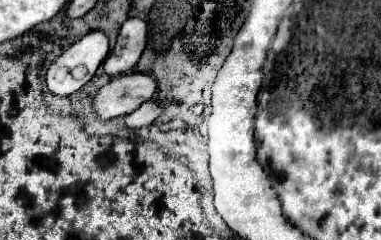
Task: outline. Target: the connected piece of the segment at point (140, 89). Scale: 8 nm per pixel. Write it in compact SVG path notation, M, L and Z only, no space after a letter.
M132 72L112 78L94 96L94 112L98 120L118 118L122 114L134 112L138 106L148 102L156 92L156 82L148 74Z

